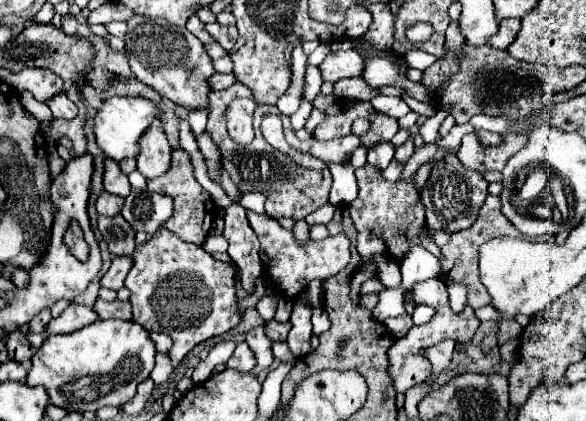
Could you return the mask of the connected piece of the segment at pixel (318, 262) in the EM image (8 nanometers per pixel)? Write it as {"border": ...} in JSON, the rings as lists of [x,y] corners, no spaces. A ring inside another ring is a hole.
{"border":[[[247,211],[247,219],[253,227],[253,231],[259,237],[261,243],[261,261],[265,265],[265,273],[273,279],[275,287],[281,291],[285,297],[293,297],[301,293],[309,281],[313,279],[327,279],[335,273],[339,273],[343,267],[349,263],[349,245],[351,241],[347,235],[337,235],[337,237],[327,237],[323,241],[309,241],[307,245],[297,245],[293,239],[293,233],[283,229],[275,219],[259,213]]]}

